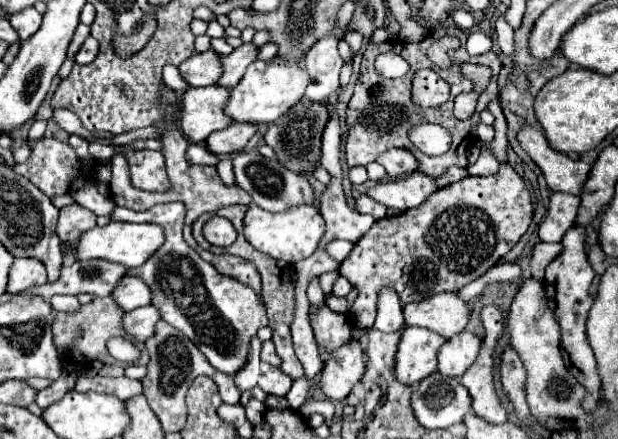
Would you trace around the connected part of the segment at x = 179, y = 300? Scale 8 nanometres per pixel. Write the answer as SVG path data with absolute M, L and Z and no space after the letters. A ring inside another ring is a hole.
M165 203L155 205L149 211L133 211L127 207L115 207L111 213L113 221L139 221L139 223L155 223L165 231L165 243L141 265L135 269L127 269L127 275L141 277L151 293L151 305L159 311L161 319L171 323L175 329L183 331L199 351L209 359L209 363L227 373L235 375L247 359L249 339L257 333L259 327L267 325L265 307L257 297L255 289L239 283L233 277L221 275L207 261L203 261L195 249L191 249L183 235L183 219L185 207L181 203Z

